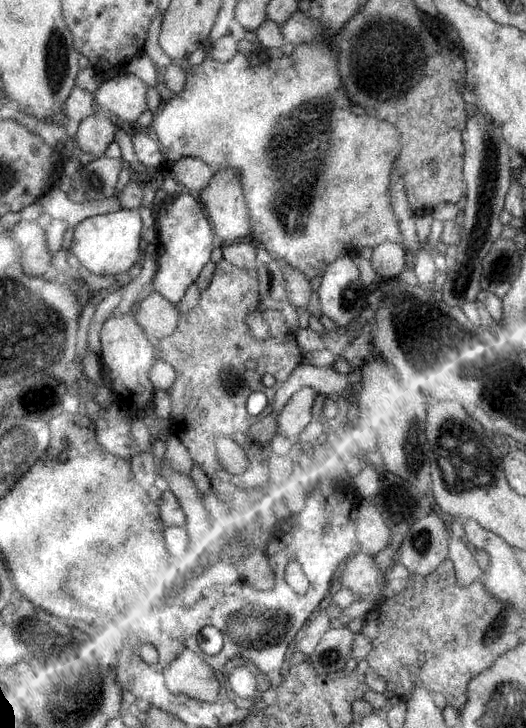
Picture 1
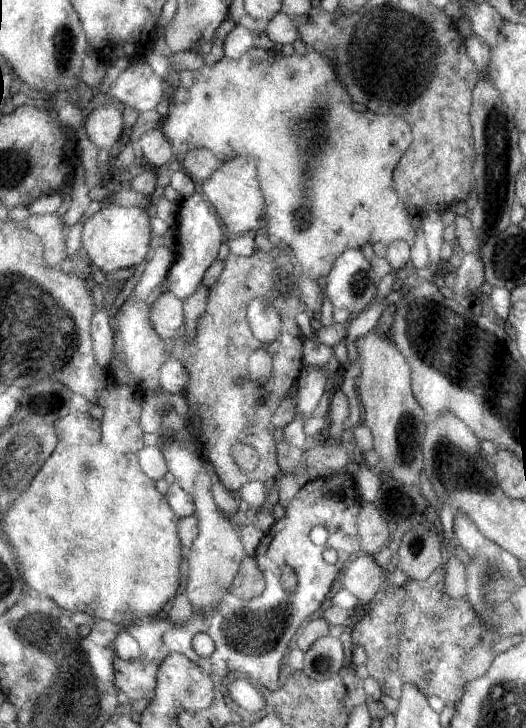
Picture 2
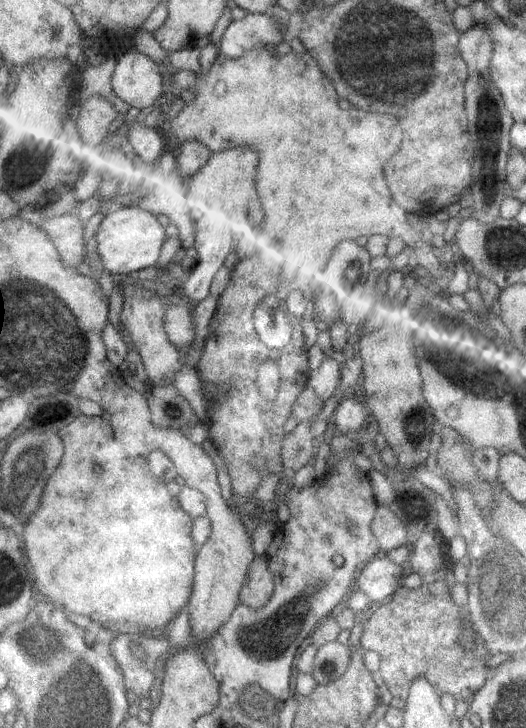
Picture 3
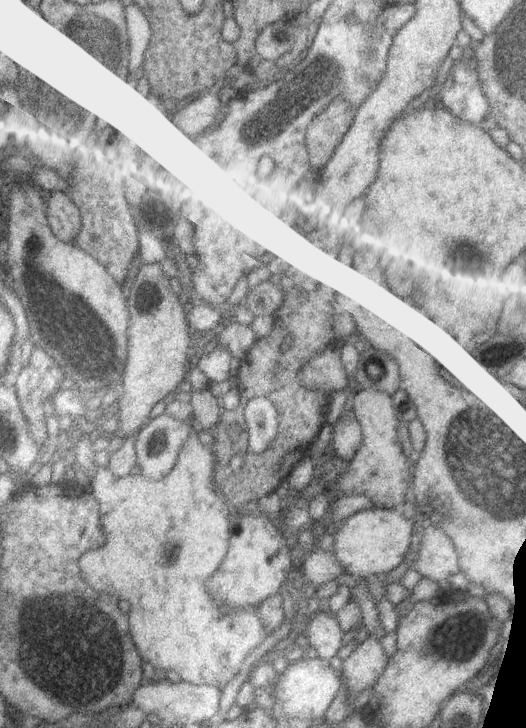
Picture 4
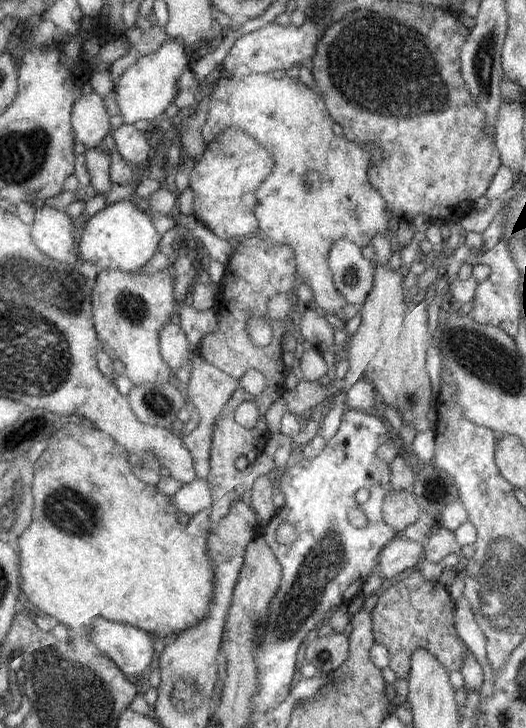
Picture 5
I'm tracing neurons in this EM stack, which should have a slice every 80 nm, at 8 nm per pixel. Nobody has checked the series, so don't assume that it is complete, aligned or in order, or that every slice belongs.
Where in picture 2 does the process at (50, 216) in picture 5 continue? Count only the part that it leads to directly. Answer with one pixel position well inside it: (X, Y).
(52, 229)

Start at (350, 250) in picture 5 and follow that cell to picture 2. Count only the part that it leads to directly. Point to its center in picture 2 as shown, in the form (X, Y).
(352, 283)

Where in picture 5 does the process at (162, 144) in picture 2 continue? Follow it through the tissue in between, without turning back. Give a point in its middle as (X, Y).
(132, 143)

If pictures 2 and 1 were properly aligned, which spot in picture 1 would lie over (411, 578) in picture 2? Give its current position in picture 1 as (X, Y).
(418, 573)

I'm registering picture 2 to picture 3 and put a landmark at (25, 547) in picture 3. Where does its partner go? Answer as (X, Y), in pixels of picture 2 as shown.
(17, 543)

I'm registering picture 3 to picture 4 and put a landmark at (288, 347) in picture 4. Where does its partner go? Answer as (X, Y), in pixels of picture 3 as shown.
(263, 403)

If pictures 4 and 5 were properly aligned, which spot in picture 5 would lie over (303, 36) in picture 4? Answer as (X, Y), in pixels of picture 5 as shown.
(306, 662)

